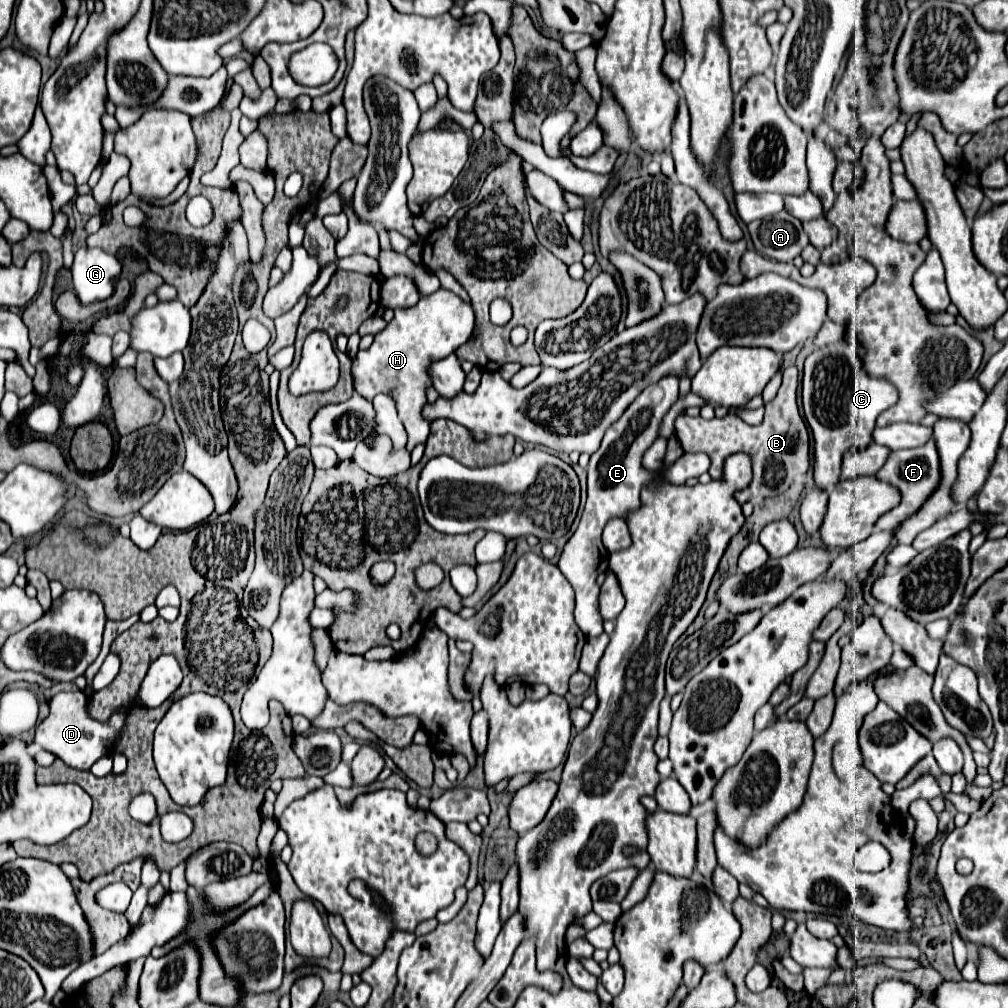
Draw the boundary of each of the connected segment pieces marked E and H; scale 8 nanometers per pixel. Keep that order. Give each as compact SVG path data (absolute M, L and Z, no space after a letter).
M666 377L660 379L660 383L654 383L652 387L646 387L634 403L626 409L626 413L608 427L600 449L590 457L588 463L588 499L584 505L584 513L580 519L580 525L576 533L570 537L570 541L564 545L564 551L560 553L558 569L564 573L564 577L570 581L576 593L576 623L584 631L586 637L596 637L604 631L604 619L600 615L598 597L600 597L600 585L598 575L608 569L608 551L602 545L602 531L606 523L614 517L628 519L630 511L640 509L640 491L642 487L648 487L660 477L664 483L672 485L684 485L686 479L698 478L708 471L710 459L705 453L685 453L676 463L666 467L660 475L658 471L646 471L642 465L642 457L646 449L658 439L660 425L664 415L670 411L670 407L678 401L678 379Z
M438 289L432 295L422 297L414 307L394 309L394 319L374 337L374 343L366 351L358 351L352 359L352 377L356 393L372 401L378 393L386 393L396 401L400 421L408 433L406 451L426 443L430 435L430 421L424 419L422 409L426 401L426 389L432 387L430 365L452 355L464 345L474 331L474 311L458 295L446 289Z

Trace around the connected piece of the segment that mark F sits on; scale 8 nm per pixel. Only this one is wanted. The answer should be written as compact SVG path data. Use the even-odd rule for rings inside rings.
M926 443L924 447L916 447L916 449L902 449L902 451L894 451L890 457L888 457L888 463L876 473L880 475L880 479L892 483L894 487L900 489L902 493L902 503L900 507L888 511L888 515L880 517L880 523L876 523L876 529L878 531L896 531L904 519L912 517L916 511L920 511L920 507L924 507L924 503L932 497L932 493L938 489L940 485L940 457L938 457L938 449L936 449L936 443Z

